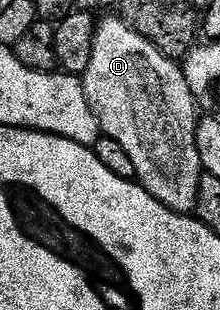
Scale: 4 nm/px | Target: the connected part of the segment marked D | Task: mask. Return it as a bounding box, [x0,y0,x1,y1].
[83,16,203,212]

